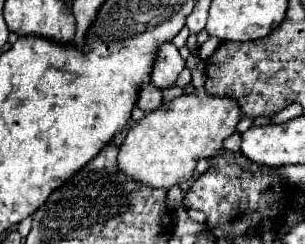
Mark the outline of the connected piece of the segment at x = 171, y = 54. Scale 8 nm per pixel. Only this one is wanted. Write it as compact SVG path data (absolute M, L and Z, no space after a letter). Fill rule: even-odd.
M167 42L167 44L161 44L159 50L157 50L157 58L153 62L153 68L151 68L151 84L155 84L157 88L167 88L171 84L175 84L179 72L185 68L185 62L179 54L179 50Z

